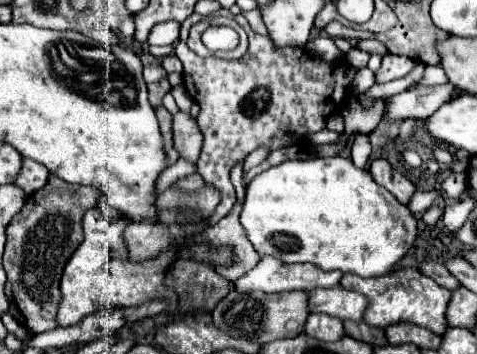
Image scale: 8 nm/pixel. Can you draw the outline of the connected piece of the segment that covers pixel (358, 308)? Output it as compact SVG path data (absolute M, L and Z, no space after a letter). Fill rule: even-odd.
M332 287L324 291L310 291L310 309L312 313L326 313L342 321L360 323L364 319L368 299L362 293L348 291L342 287Z

